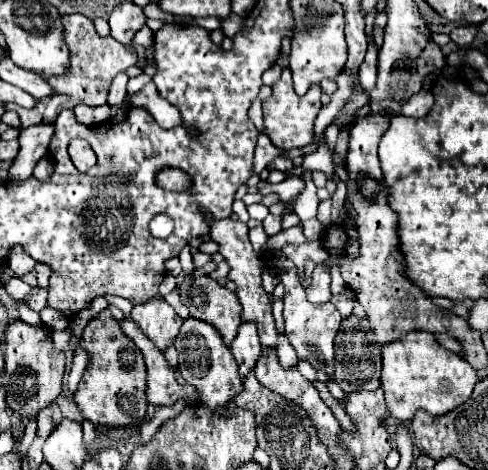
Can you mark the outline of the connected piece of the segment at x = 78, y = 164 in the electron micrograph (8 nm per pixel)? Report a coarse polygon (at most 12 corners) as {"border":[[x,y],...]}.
{"border":[[85,140],[72,141],[68,154],[83,173],[97,162]]}

